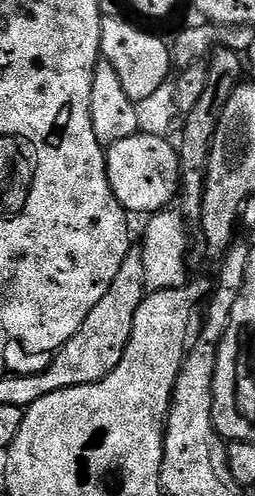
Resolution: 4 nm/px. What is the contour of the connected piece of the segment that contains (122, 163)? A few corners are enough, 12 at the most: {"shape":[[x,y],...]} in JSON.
{"shape":[[138,131],[108,146],[107,179],[130,214],[168,210],[174,142]]}

